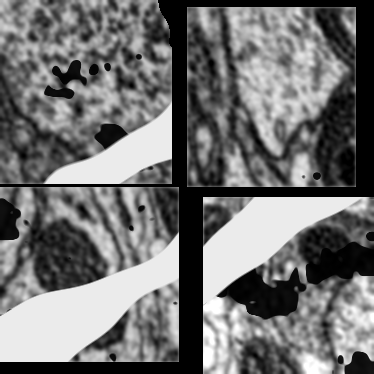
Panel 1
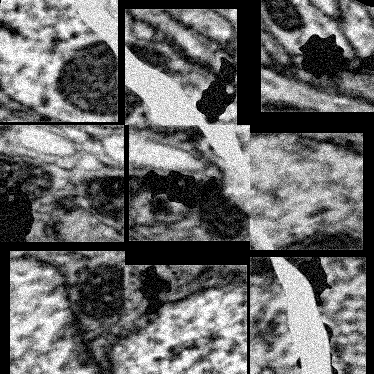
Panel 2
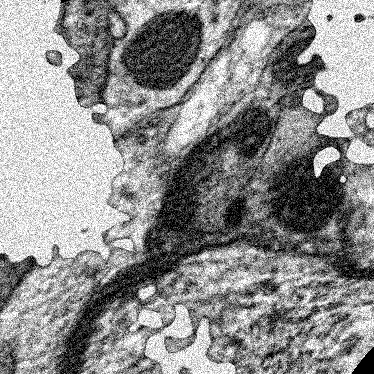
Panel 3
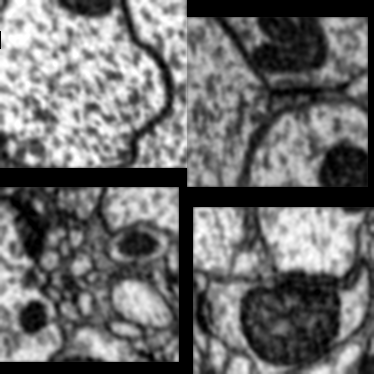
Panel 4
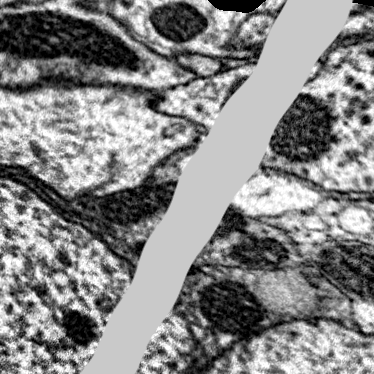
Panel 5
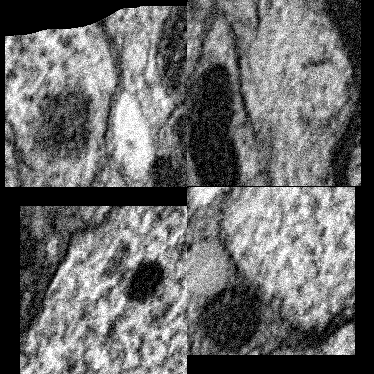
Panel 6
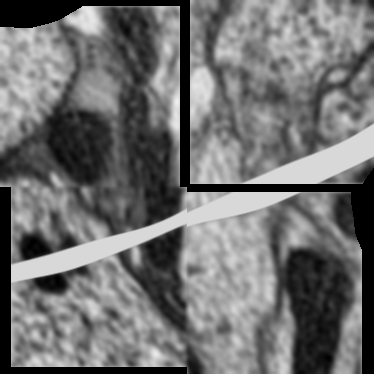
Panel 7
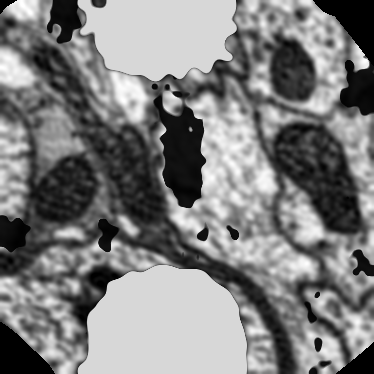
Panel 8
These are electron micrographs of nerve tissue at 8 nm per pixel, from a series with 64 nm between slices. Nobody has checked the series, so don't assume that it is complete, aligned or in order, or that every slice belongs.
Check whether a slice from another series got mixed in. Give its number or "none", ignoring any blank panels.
4

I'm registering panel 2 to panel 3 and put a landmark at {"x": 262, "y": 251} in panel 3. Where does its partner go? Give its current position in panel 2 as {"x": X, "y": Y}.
{"x": 156, "y": 322}

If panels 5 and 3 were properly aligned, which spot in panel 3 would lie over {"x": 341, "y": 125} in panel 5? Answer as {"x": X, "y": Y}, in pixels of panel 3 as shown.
{"x": 189, "y": 6}

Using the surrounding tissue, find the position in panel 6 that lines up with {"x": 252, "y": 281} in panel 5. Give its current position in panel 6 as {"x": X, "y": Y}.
{"x": 198, "y": 299}

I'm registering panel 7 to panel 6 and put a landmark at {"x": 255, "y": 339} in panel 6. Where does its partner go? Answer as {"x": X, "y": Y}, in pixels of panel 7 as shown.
{"x": 51, "y": 158}

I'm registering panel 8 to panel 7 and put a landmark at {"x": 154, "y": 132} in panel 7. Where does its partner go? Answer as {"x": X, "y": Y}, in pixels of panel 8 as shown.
{"x": 122, "y": 137}

